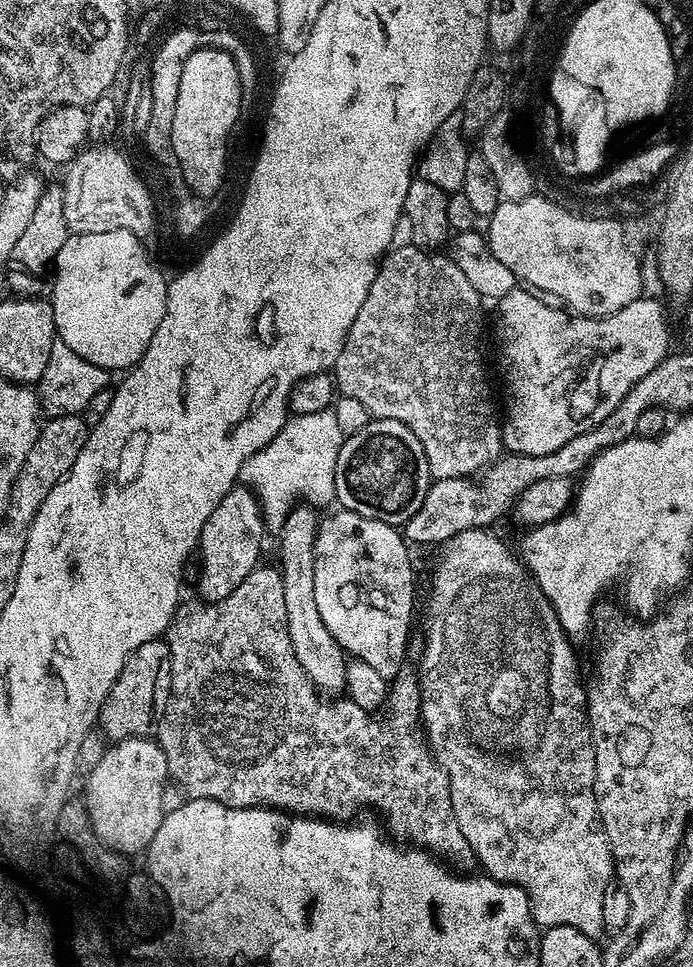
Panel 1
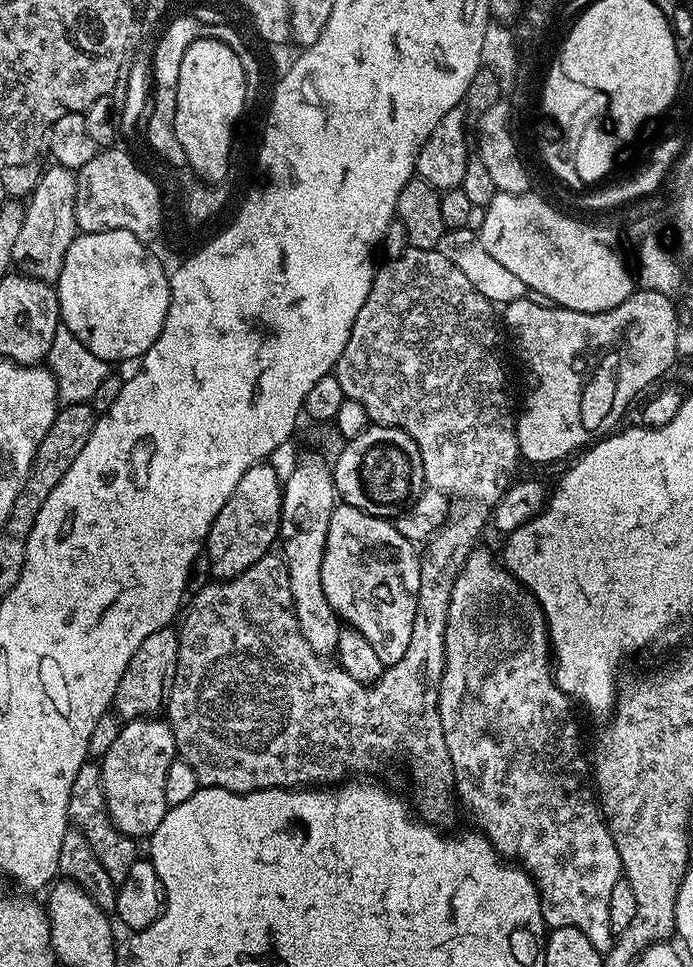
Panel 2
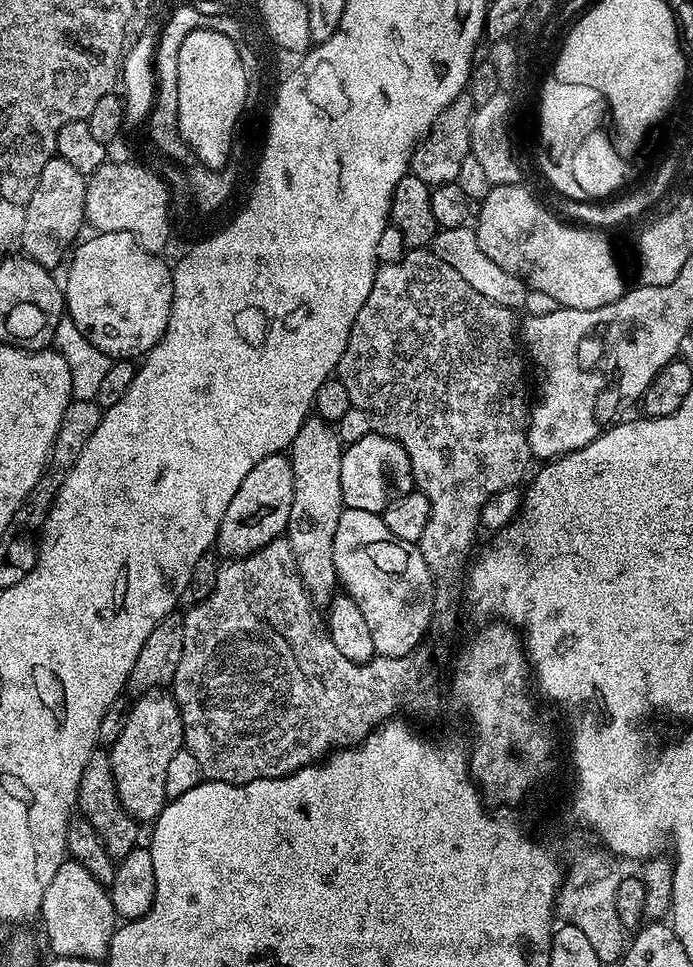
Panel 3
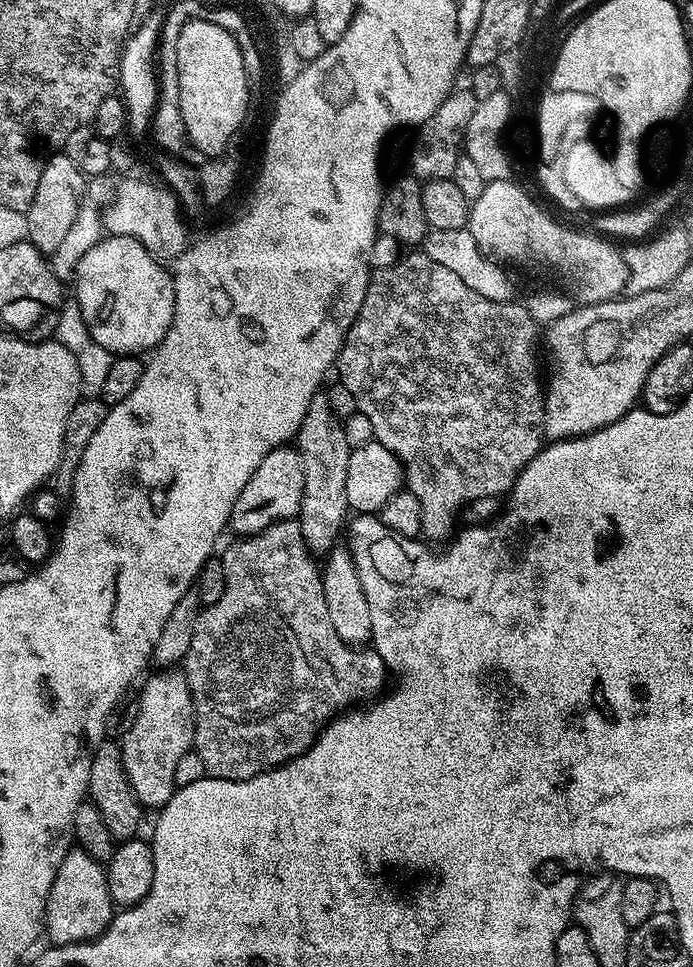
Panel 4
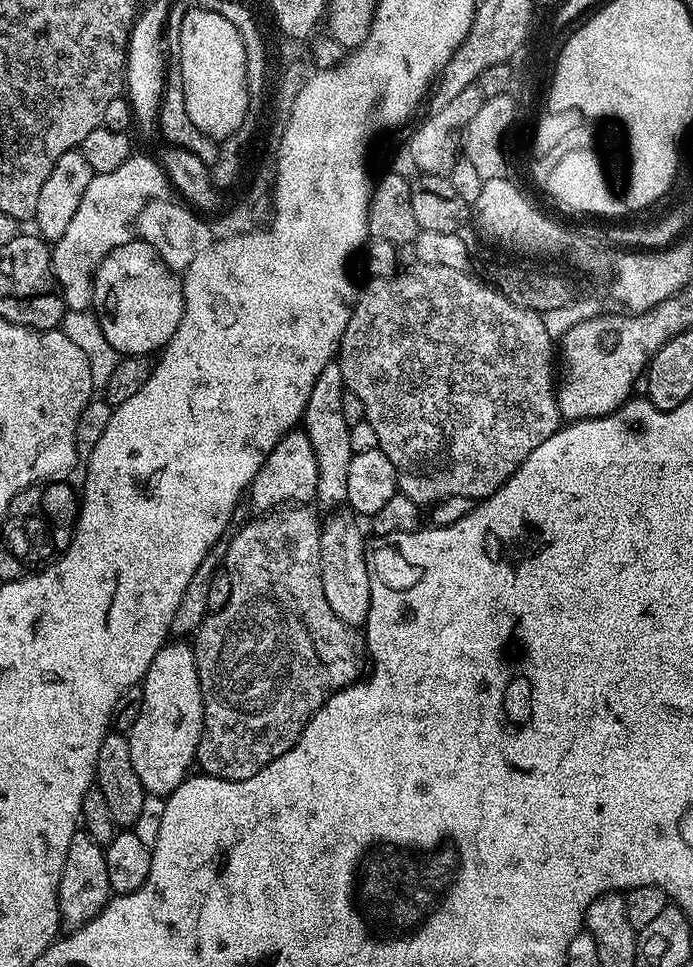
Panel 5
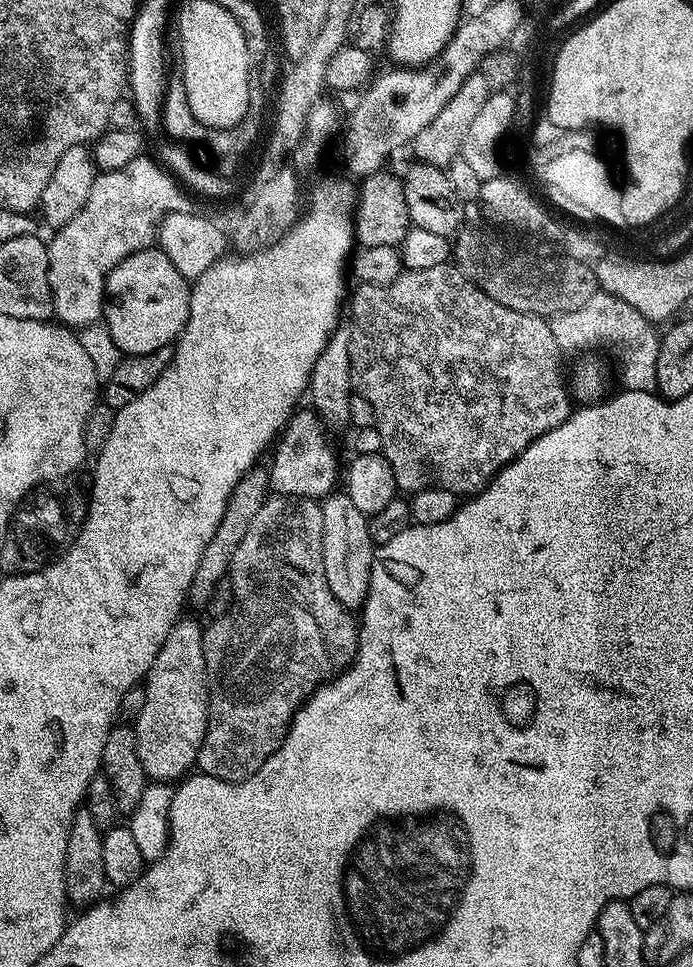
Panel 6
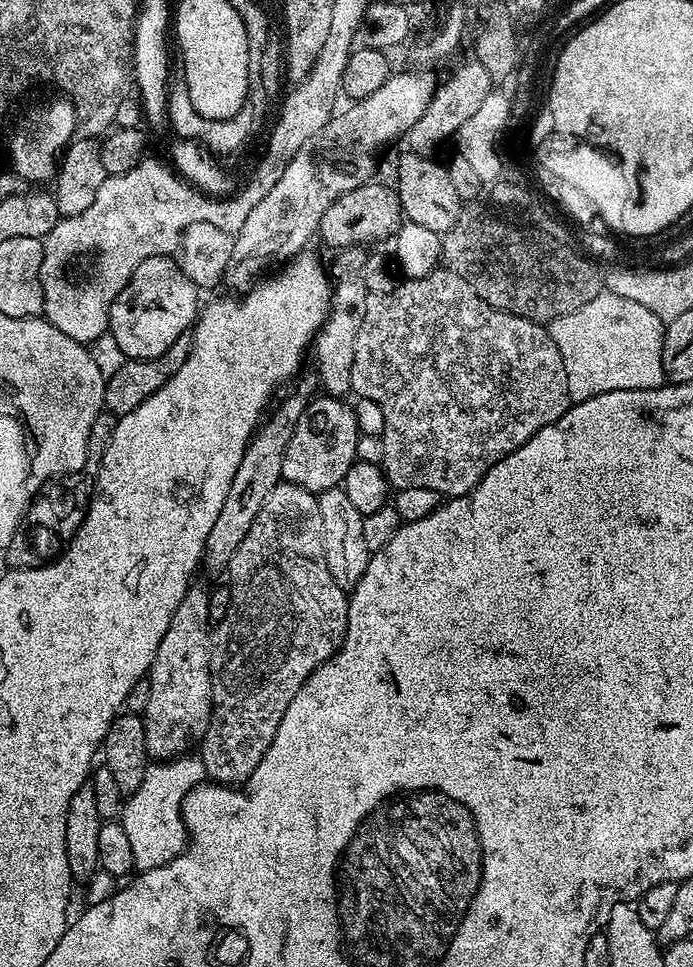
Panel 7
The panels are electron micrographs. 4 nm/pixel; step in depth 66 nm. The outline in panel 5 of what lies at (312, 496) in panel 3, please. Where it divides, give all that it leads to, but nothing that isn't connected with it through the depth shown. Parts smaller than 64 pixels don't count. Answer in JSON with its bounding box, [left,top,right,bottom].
[302,363,354,510]

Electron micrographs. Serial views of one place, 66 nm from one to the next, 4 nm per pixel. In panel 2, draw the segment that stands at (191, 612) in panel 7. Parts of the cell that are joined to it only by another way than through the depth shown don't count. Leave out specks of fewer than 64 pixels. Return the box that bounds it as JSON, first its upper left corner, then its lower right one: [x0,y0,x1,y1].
[99,718,177,838]

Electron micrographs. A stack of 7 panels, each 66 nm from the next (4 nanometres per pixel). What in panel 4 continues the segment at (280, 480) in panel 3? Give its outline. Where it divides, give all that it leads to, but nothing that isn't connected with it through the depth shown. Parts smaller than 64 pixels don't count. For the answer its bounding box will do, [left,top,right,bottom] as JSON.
[230,446,303,538]

